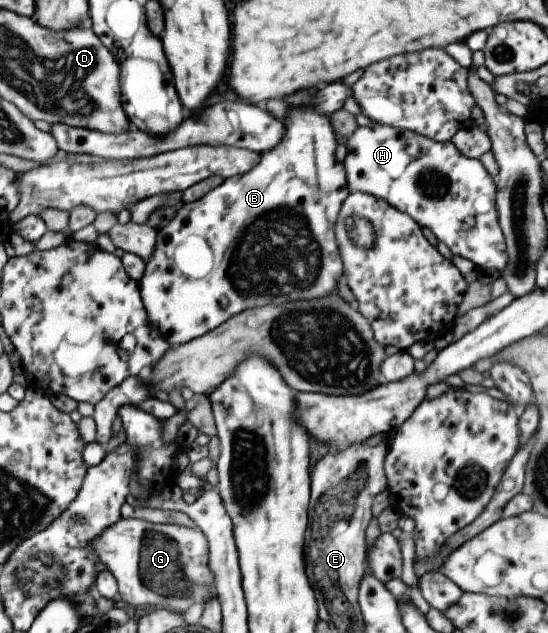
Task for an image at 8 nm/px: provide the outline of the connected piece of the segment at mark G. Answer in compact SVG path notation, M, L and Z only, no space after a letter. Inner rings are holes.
M120 518L91 545L97 560L115 579L120 604L156 606L182 615L192 604L204 604L216 594L214 574L208 569L205 536L176 524ZM214 588L214 593L213 593Z

